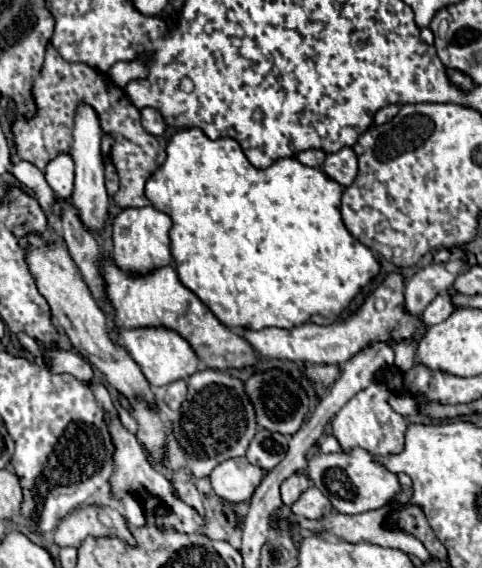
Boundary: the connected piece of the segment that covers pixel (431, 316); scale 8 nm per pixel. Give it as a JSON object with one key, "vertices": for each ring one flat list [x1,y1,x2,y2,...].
{"vertices":[[440,294,440,296,436,296,436,298,428,304,428,308,422,312,422,320,424,320,428,326,432,326,432,324,438,324,438,322,446,320,452,312,454,312,454,306,452,306,450,298,448,298,446,294]]}

